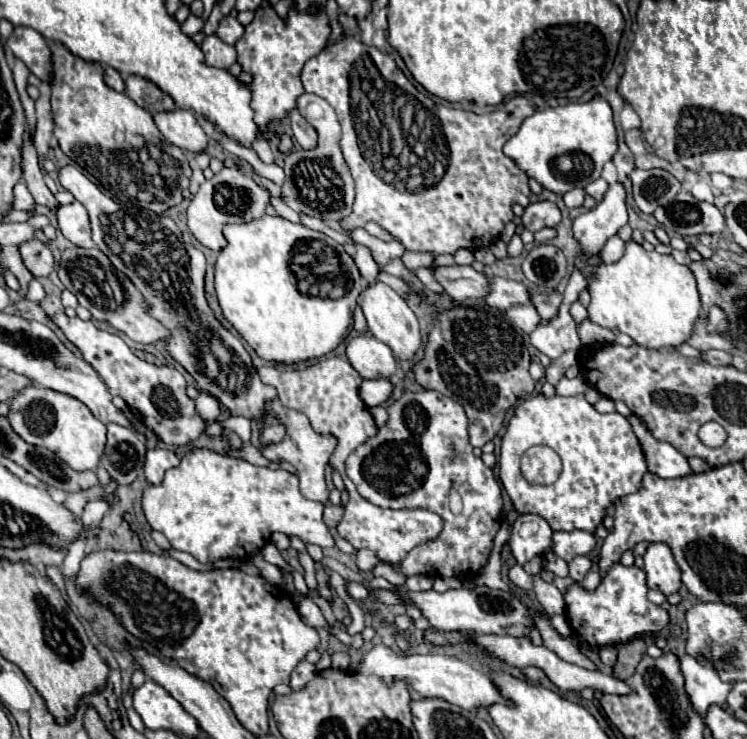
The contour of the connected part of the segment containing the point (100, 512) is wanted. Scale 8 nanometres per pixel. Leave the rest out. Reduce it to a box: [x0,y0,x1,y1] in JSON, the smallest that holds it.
[81,500,109,525]

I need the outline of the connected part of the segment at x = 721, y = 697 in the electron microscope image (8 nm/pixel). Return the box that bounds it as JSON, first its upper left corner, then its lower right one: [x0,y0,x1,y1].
[681,657,731,715]

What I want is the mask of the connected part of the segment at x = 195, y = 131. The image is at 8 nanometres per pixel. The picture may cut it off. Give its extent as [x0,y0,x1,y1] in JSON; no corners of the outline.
[153,107,209,151]

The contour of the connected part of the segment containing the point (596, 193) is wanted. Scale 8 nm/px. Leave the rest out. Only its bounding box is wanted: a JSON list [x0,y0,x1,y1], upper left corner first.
[585,179,607,203]

